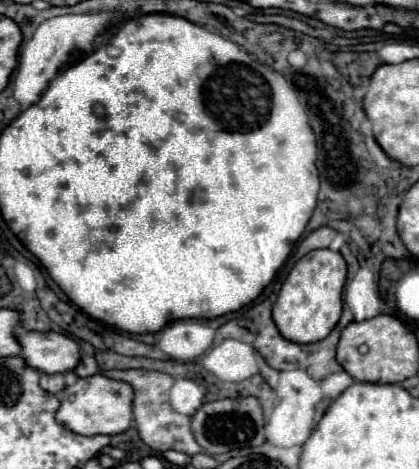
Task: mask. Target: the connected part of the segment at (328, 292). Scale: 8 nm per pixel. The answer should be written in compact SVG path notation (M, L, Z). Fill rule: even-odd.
M315 249L301 257L285 279L273 305L273 321L279 333L293 343L315 343L325 339L341 317L345 281L347 265L341 253L331 249Z

